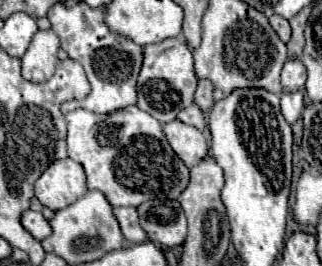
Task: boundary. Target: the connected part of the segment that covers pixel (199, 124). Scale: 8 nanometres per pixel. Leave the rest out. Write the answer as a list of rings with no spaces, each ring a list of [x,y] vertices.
[[[189,105],[189,109],[181,109],[181,113],[177,115],[177,119],[183,121],[183,123],[187,123],[187,125],[197,127],[199,131],[203,131],[203,127],[205,127],[205,117],[199,111],[197,105]]]

